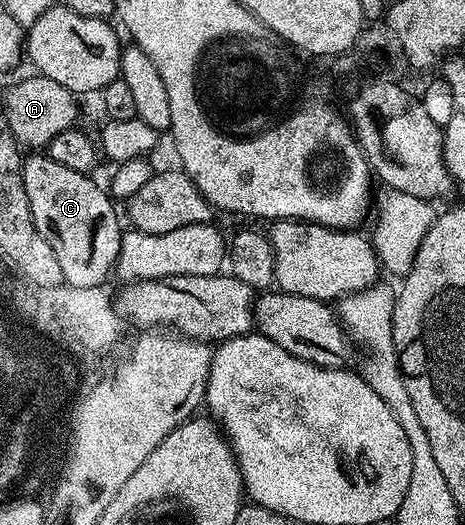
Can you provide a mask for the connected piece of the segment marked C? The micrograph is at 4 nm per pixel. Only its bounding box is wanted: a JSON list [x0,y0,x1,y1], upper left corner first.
[22,154,124,288]

